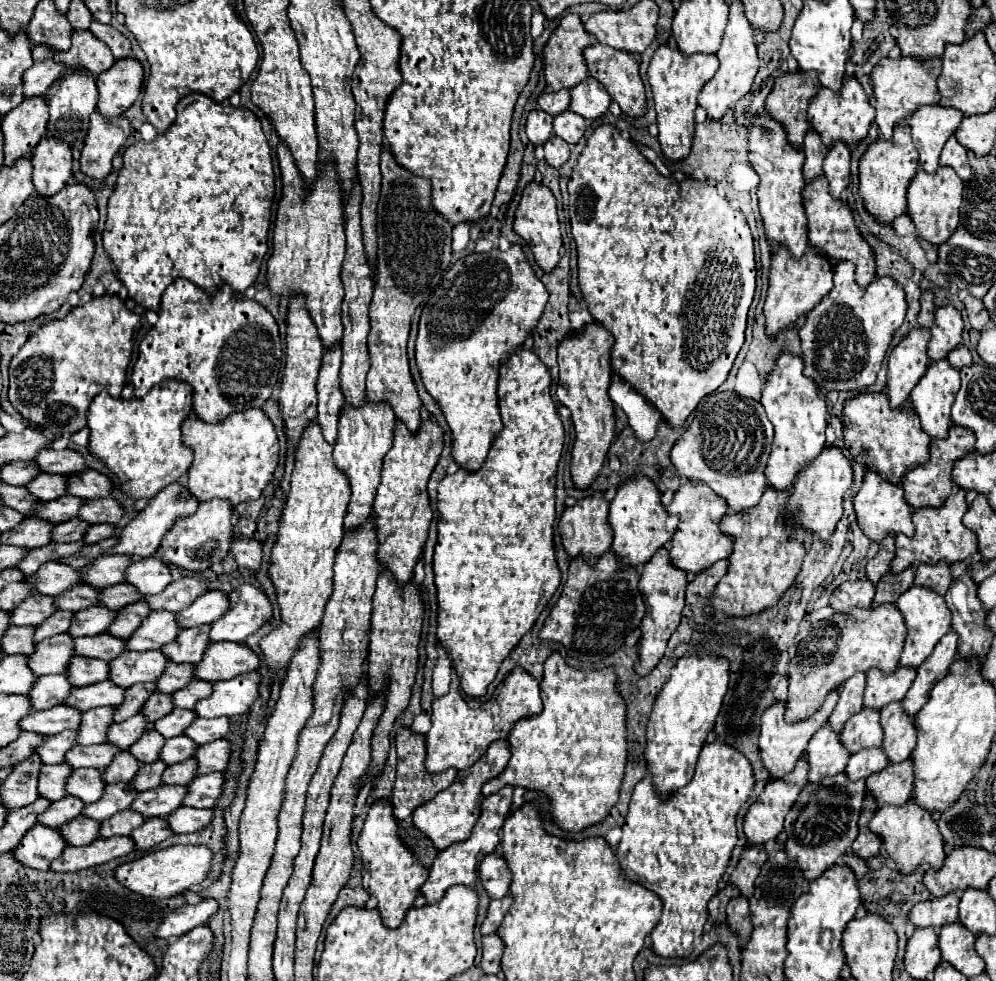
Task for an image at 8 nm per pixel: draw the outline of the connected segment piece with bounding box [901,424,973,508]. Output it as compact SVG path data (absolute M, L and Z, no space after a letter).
M953 424L949 428L947 438L945 440L933 438L929 448L931 448L931 458L929 458L927 464L923 464L923 470L907 470L905 476L903 476L903 480L901 480L901 486L905 490L905 500L913 508L941 506L949 498L949 494L953 492L953 480L951 480L953 462L973 450L973 432L969 432L969 428L965 428L965 426Z

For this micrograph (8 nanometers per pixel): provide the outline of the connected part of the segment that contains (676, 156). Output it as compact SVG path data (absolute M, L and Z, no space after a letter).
M661 44L655 50L647 76L653 90L657 124L659 124L659 142L661 150L669 160L683 160L691 150L691 140L695 132L695 108L697 94L701 92L705 80L709 80L717 72L717 56L715 54L683 54L679 48L671 48L669 44Z

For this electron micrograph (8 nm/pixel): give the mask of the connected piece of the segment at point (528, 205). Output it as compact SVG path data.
M529 182L523 190L521 202L517 206L515 212L515 224L513 230L527 240L527 244L531 246L531 252L535 254L537 264L549 272L557 266L559 258L561 258L561 246L563 246L563 238L561 238L561 228L559 228L559 216L557 216L557 198L553 196L553 192L539 182Z

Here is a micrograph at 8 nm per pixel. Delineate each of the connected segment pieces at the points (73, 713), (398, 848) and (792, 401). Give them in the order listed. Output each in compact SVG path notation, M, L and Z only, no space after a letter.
M59 704L57 708L51 708L51 710L31 712L25 720L21 720L21 728L53 736L53 734L69 730L69 728L77 730L81 726L81 714L83 712L73 706Z
M377 800L369 808L357 846L363 860L363 886L371 896L379 898L377 910L381 912L385 926L397 928L425 884L427 868L423 868L413 852L403 844L399 836L399 822L393 816L393 806L389 800Z
M783 350L775 360L775 368L767 374L761 392L761 404L767 412L767 418L775 426L775 440L771 456L767 460L765 476L767 482L777 490L791 488L797 470L809 464L809 460L813 460L813 456L817 456L825 446L825 426L827 426L825 398L817 382L809 380L803 374L803 368L805 362L801 356Z

